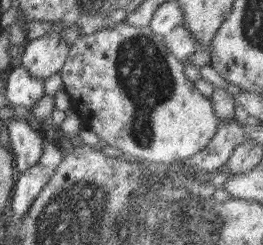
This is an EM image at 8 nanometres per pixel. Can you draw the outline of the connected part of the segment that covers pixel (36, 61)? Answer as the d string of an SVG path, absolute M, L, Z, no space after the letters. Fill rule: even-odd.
M52 22L52 27L50 32L41 37L26 41L25 52L21 57L27 71L43 81L60 71L70 48L68 40L62 36L62 31L68 30L67 27L59 22Z

